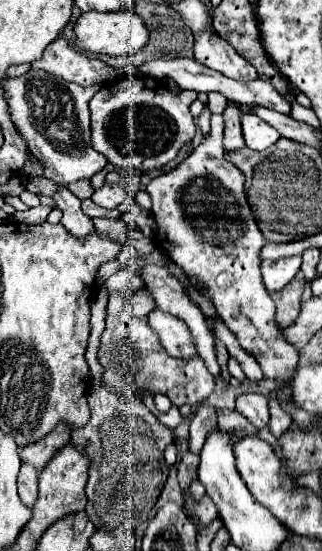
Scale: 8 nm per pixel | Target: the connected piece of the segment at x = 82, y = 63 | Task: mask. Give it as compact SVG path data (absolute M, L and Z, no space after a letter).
M67 38L53 40L45 52L43 58L33 62L31 68L45 70L49 74L55 74L67 82L75 82L79 86L91 86L91 84L105 84L107 80L115 80L121 72L107 66L101 60L93 60L85 56L83 52L77 52Z

